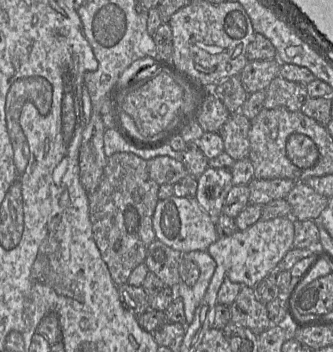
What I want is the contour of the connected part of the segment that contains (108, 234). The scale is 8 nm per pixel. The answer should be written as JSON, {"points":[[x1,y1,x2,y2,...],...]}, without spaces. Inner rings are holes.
{"points":[[118,152,107,163,96,191,89,198,89,218,95,243,117,286,128,284,132,271,144,263,149,245,156,239,153,215,159,201,159,185,150,178,147,161,130,152]]}

